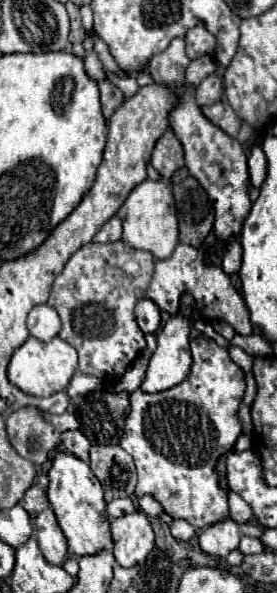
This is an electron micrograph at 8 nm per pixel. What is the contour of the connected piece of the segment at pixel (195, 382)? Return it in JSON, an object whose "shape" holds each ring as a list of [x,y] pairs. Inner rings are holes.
{"shape":[[[196,337],[190,341],[190,351],[192,369],[180,385],[160,393],[144,393],[138,389],[130,395],[132,411],[126,419],[120,445],[126,453],[134,457],[134,465],[138,469],[138,485],[134,495],[142,497],[144,493],[152,493],[164,505],[164,511],[168,515],[172,515],[174,519],[184,519],[196,529],[204,529],[228,517],[226,491],[222,491],[218,485],[216,463],[224,453],[234,447],[238,435],[242,433],[242,425],[238,421],[238,407],[244,397],[246,383],[244,371],[230,359],[228,349],[218,347],[216,341]]]}

